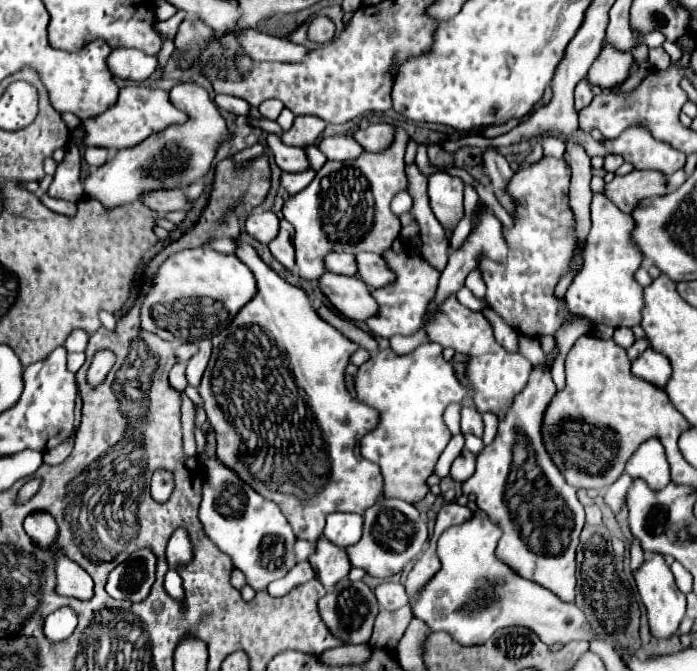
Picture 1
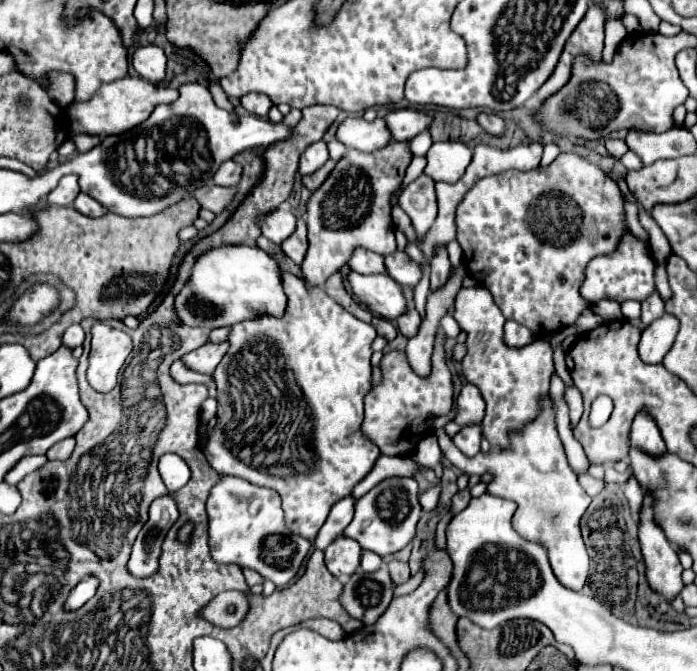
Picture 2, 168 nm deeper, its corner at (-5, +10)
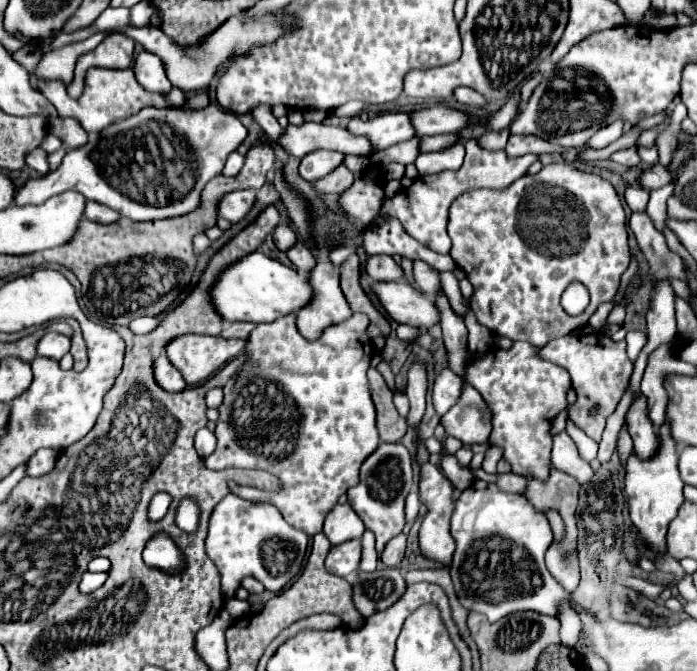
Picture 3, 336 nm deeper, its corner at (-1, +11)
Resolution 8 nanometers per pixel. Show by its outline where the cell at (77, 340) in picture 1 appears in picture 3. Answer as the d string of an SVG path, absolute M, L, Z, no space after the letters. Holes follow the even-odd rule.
M49 332L41 338L39 346L37 346L37 352L39 356L49 356L49 358L55 358L55 360L61 360L71 348L71 340L69 336L63 336L63 334L57 334L57 332Z

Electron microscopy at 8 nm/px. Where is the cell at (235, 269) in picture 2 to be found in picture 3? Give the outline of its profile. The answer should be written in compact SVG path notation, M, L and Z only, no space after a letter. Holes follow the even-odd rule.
M251 252L249 256L237 260L237 264L229 264L229 268L217 276L209 290L209 300L225 322L259 324L303 308L311 300L311 286L307 284L307 274L299 274L263 252Z

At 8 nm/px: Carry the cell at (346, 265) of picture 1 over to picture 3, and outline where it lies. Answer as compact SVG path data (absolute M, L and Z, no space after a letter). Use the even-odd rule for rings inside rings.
M369 256L365 262L365 272L371 280L377 282L391 282L401 280L403 270L391 256Z

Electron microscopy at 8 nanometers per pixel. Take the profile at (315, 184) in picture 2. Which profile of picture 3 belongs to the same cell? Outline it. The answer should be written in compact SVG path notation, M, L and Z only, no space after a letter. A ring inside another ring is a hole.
M341 164L341 166L337 166L333 172L329 172L329 176L323 176L321 180L313 182L313 186L315 186L317 192L321 192L321 194L339 194L339 192L343 192L345 188L351 186L353 178L355 178L353 172L349 172L349 170Z

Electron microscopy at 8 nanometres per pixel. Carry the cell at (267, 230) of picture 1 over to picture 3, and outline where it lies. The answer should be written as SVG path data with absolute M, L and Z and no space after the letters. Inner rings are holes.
M281 222L273 232L271 232L271 236L273 236L273 242L275 242L275 246L279 248L279 250L289 250L295 242L297 242L297 234L295 234L295 230L289 226L289 224L285 224L285 222Z

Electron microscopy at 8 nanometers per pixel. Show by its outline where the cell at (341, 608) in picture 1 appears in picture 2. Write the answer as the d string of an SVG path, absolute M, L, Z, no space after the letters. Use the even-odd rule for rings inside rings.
M385 565L373 573L357 571L347 581L341 603L351 617L363 621L365 625L373 625L373 621L377 621L377 617L381 617L381 613L389 607L393 589L395 583L391 581Z

